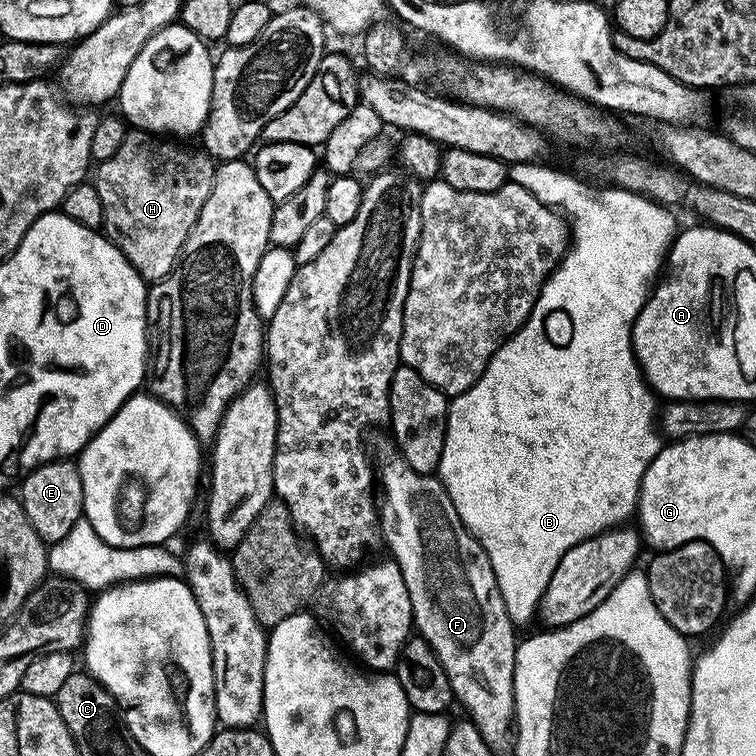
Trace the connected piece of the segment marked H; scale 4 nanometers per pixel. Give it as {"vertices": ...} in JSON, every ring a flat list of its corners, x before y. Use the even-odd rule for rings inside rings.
{"vertices":[[132,130,117,152,110,159,99,161,94,168,94,183,104,215,102,231,146,282,165,280,176,267,190,230,194,230,194,222,198,222,198,214,202,214,202,206,206,206,216,173,216,164,207,152,199,147,179,148,176,144,179,143,157,138,151,132]]}

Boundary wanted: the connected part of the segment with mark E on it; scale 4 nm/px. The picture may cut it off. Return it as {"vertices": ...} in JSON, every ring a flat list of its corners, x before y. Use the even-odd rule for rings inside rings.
{"vertices":[[65,458,38,465,19,485,18,499,24,505,26,518,30,518,30,526,34,526,34,530,38,530,38,534,49,545,56,544,70,533,84,514,79,463,75,459]]}

